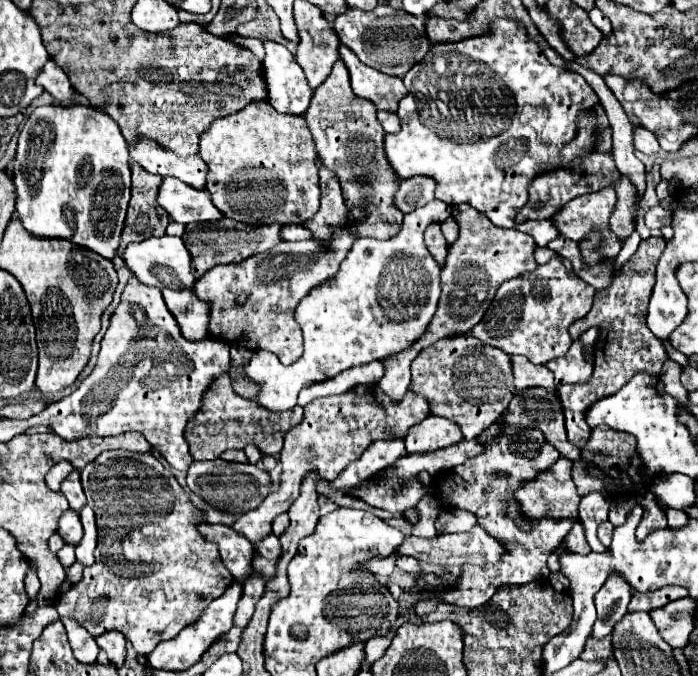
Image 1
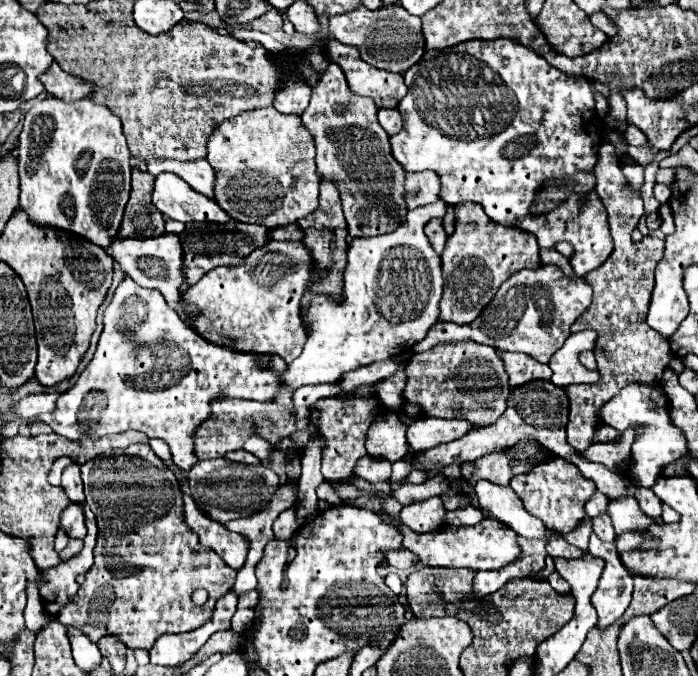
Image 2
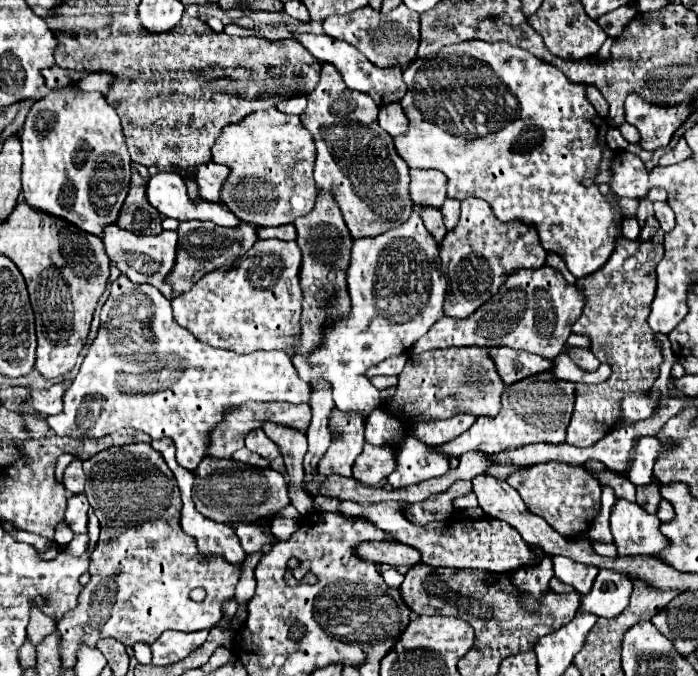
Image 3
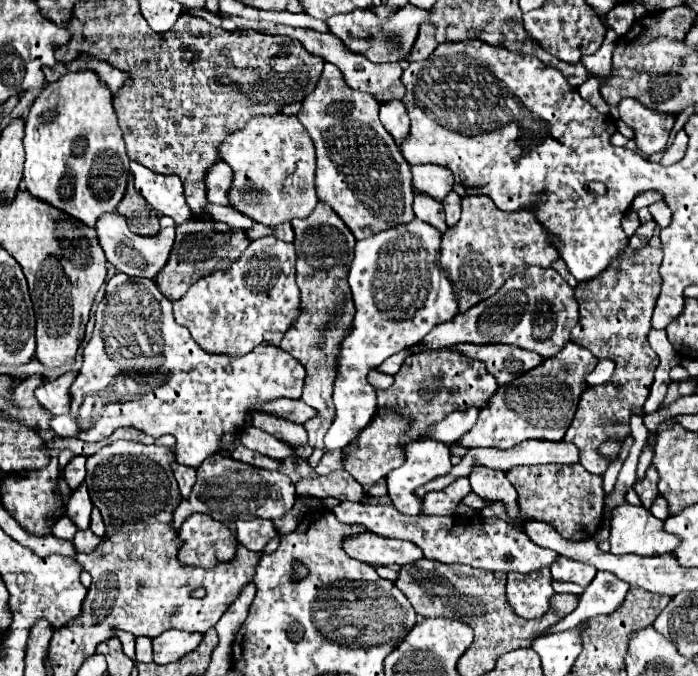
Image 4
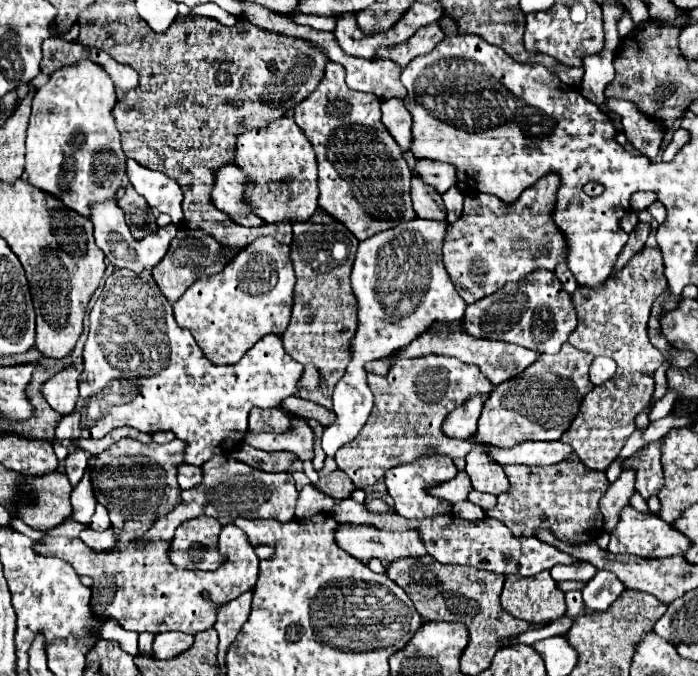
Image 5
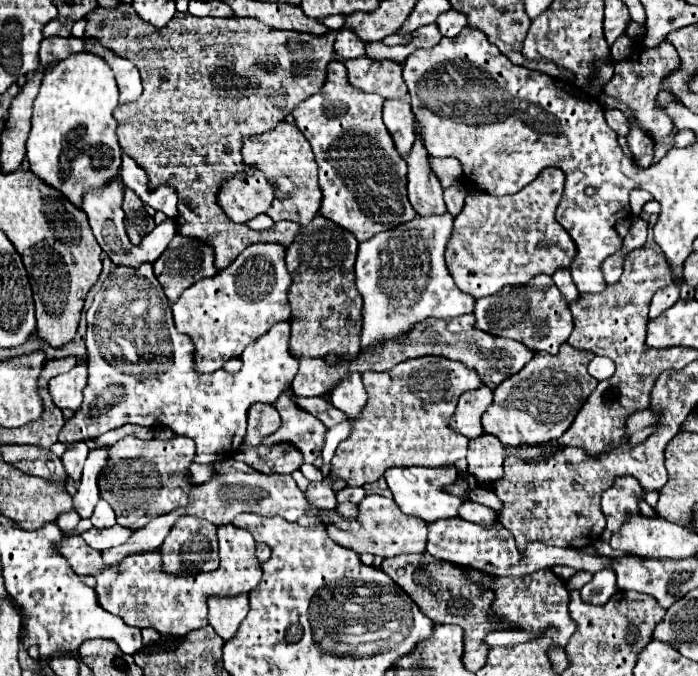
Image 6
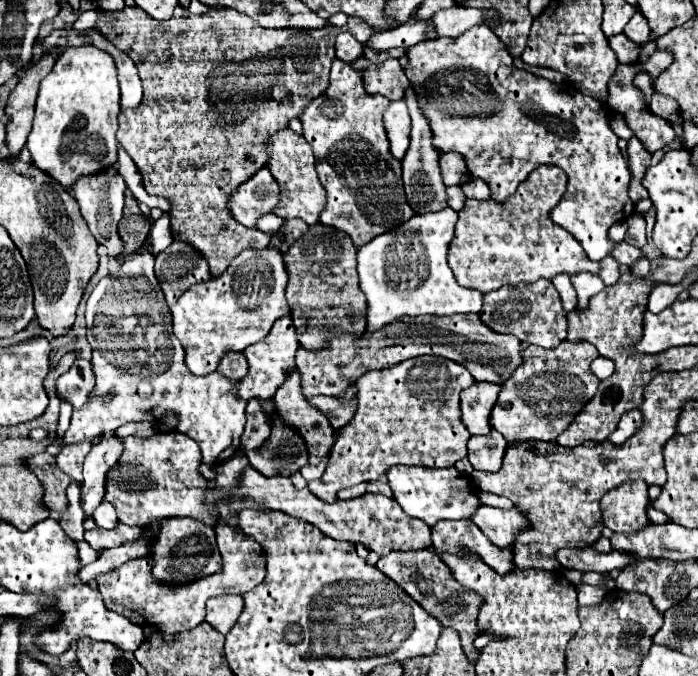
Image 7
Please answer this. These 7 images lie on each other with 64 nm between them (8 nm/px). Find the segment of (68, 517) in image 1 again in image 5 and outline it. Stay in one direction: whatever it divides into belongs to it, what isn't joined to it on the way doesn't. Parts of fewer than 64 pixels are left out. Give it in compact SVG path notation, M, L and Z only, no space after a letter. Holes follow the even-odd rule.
M88 466L84 472L84 478L72 490L72 518L82 524L90 524L90 518L96 508L96 496L94 496L90 476L92 476L92 468Z

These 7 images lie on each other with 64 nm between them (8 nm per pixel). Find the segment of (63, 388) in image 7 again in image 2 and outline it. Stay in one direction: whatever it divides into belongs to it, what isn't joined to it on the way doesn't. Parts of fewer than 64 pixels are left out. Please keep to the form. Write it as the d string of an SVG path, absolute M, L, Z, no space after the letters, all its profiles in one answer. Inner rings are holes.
M58 390L52 392L40 392L40 394L30 394L26 398L22 398L20 402L12 404L12 410L16 410L20 416L30 418L30 416L38 416L44 412L54 412L56 410L56 400L60 398Z

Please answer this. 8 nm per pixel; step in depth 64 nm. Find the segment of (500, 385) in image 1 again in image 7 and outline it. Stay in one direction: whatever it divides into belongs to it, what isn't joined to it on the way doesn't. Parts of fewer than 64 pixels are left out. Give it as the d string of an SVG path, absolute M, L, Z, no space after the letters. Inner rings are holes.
M436 356L410 358L392 368L360 376L360 380L356 382L358 410L354 418L338 430L336 444L332 446L322 478L310 480L308 488L316 492L316 496L320 496L322 500L336 500L338 490L356 486L360 482L378 480L378 476L386 474L388 468L394 464L418 464L430 468L454 466L466 456L466 444L470 440L470 432L466 432L468 428L464 428L464 422L460 418L460 392L472 386L472 382L474 380L464 366Z

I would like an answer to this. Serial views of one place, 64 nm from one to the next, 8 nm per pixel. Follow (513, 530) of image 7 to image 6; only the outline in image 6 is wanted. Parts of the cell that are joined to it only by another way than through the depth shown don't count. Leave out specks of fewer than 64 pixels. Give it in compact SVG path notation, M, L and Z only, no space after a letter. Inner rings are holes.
M464 500L464 508L460 508L460 516L468 522L480 524L484 528L494 528L494 524L498 524L498 512L492 508L486 508L484 504L476 504L472 500Z

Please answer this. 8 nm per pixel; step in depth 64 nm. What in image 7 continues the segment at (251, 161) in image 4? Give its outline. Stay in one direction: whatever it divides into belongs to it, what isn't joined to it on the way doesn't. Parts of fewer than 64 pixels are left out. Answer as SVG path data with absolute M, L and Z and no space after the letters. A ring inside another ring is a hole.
M284 130L272 138L268 150L270 150L268 168L276 176L282 190L282 198L280 204L274 208L274 214L286 218L302 218L308 226L314 226L318 222L320 212L326 208L326 190L314 170L314 154L310 144L292 130Z

